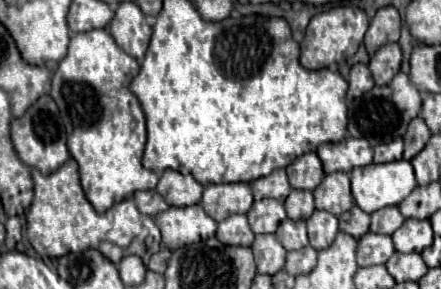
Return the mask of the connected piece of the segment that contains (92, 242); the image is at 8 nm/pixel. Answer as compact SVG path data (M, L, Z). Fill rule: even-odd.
M74 158L66 160L62 168L52 174L42 174L40 170L32 170L34 178L34 202L26 216L26 236L32 248L40 256L60 258L68 252L82 252L86 248L100 250L112 264L120 264L126 256L148 256L160 250L160 230L152 218L142 216L132 198L114 204L108 212L98 214L92 204L86 200L84 190L80 186L78 164Z

